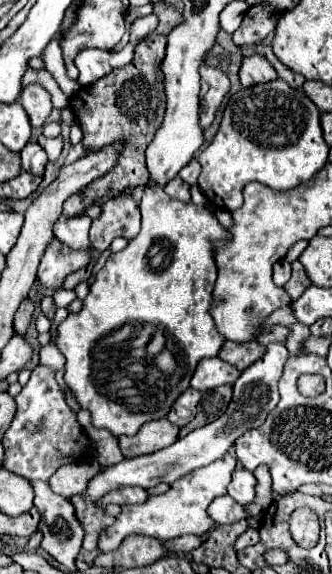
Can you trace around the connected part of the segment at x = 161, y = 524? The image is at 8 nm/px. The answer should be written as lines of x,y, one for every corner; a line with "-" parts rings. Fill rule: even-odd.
225,453
221,459
213,461
211,465
203,469
195,469
175,481
165,494
150,495
145,503
123,505
115,523
99,535
99,551
101,553
115,551
129,535
149,535
149,537
167,541
189,533
191,535
209,533
215,527
215,521
207,515
207,507
215,497
227,493
227,485
231,481
231,473
235,465
237,465
235,457
-
205,489
207,489
207,495
205,495

